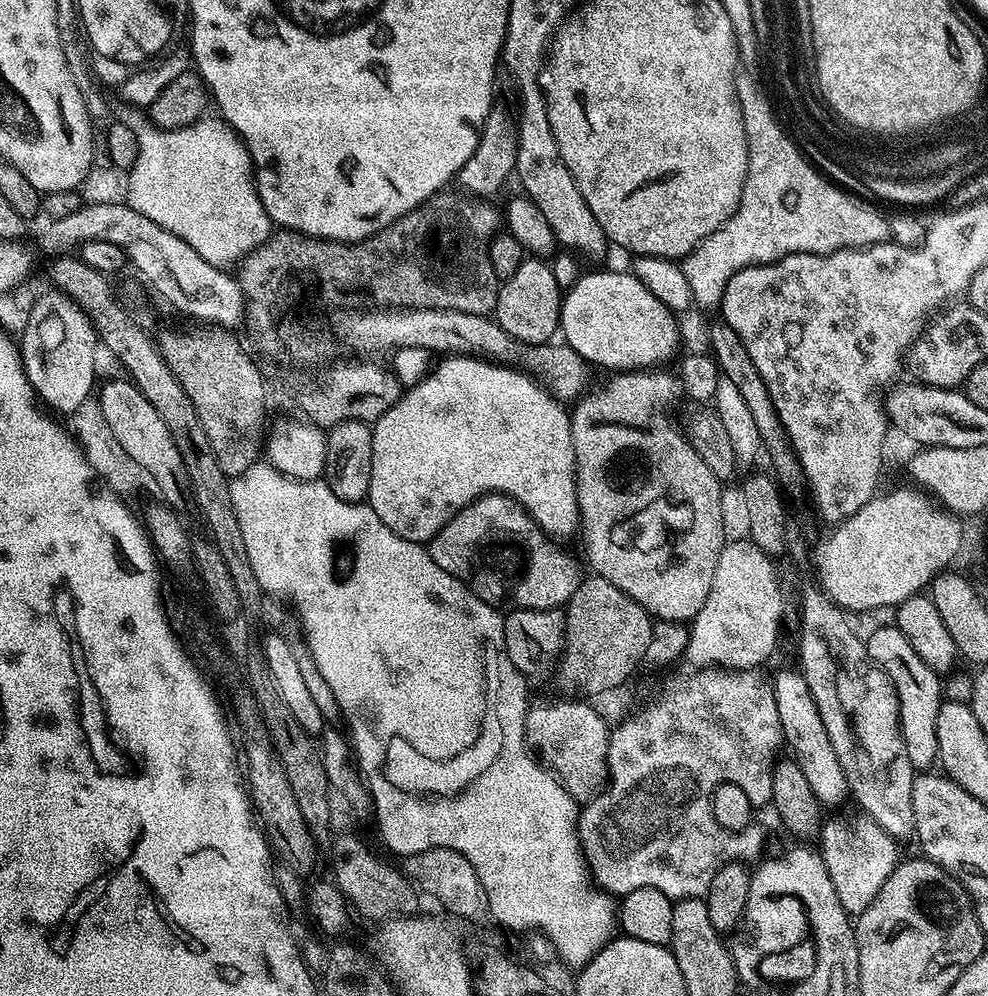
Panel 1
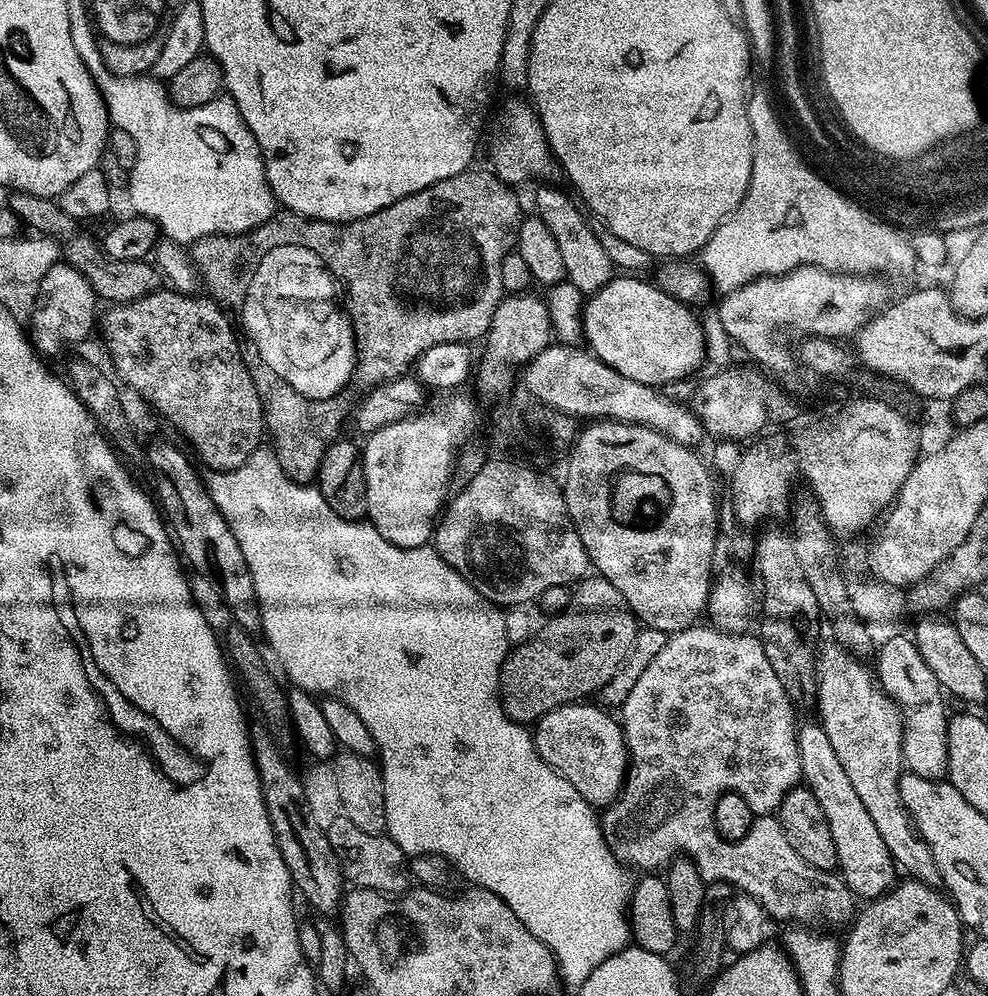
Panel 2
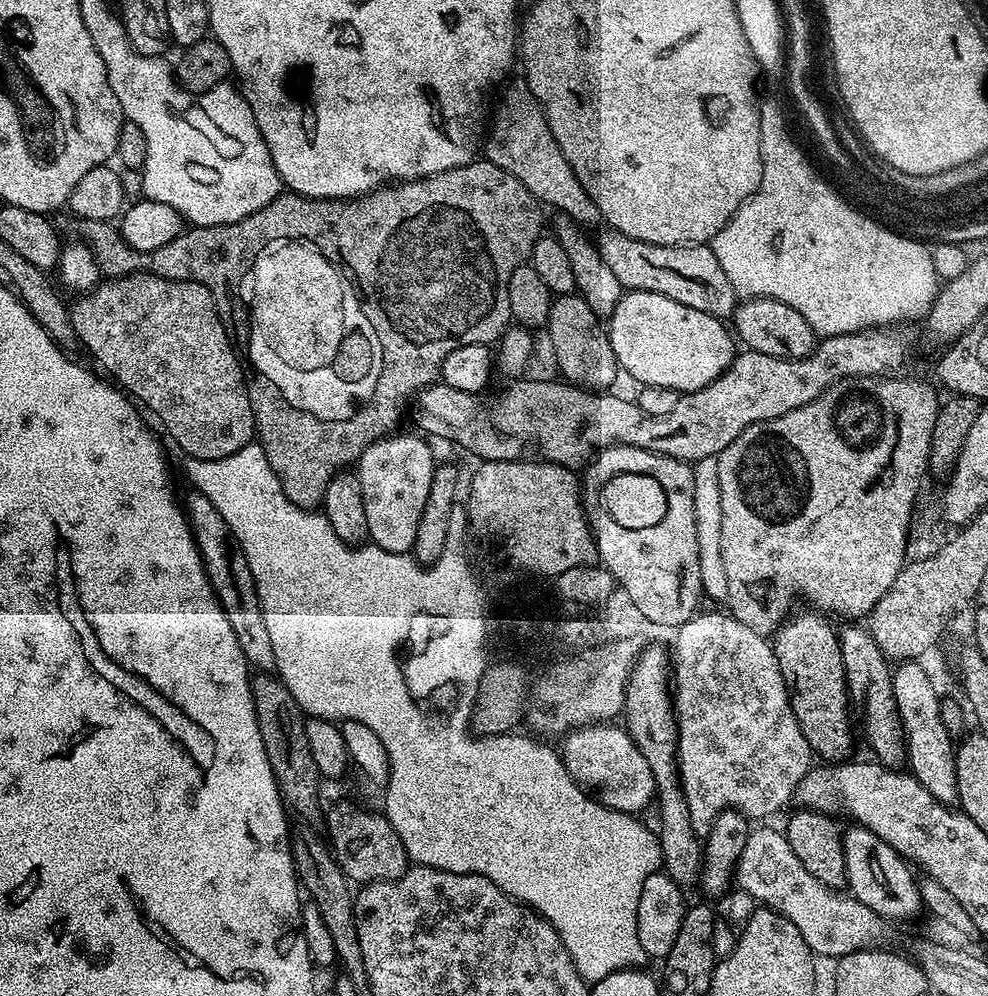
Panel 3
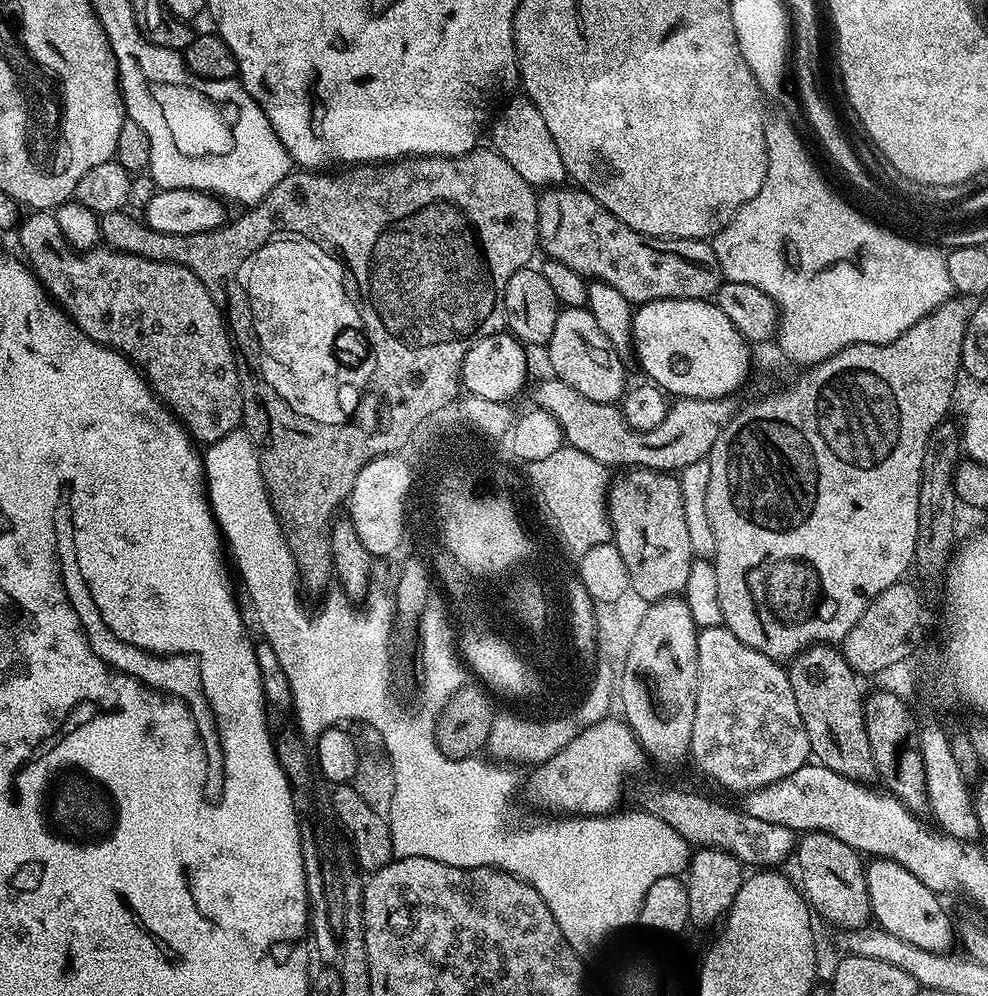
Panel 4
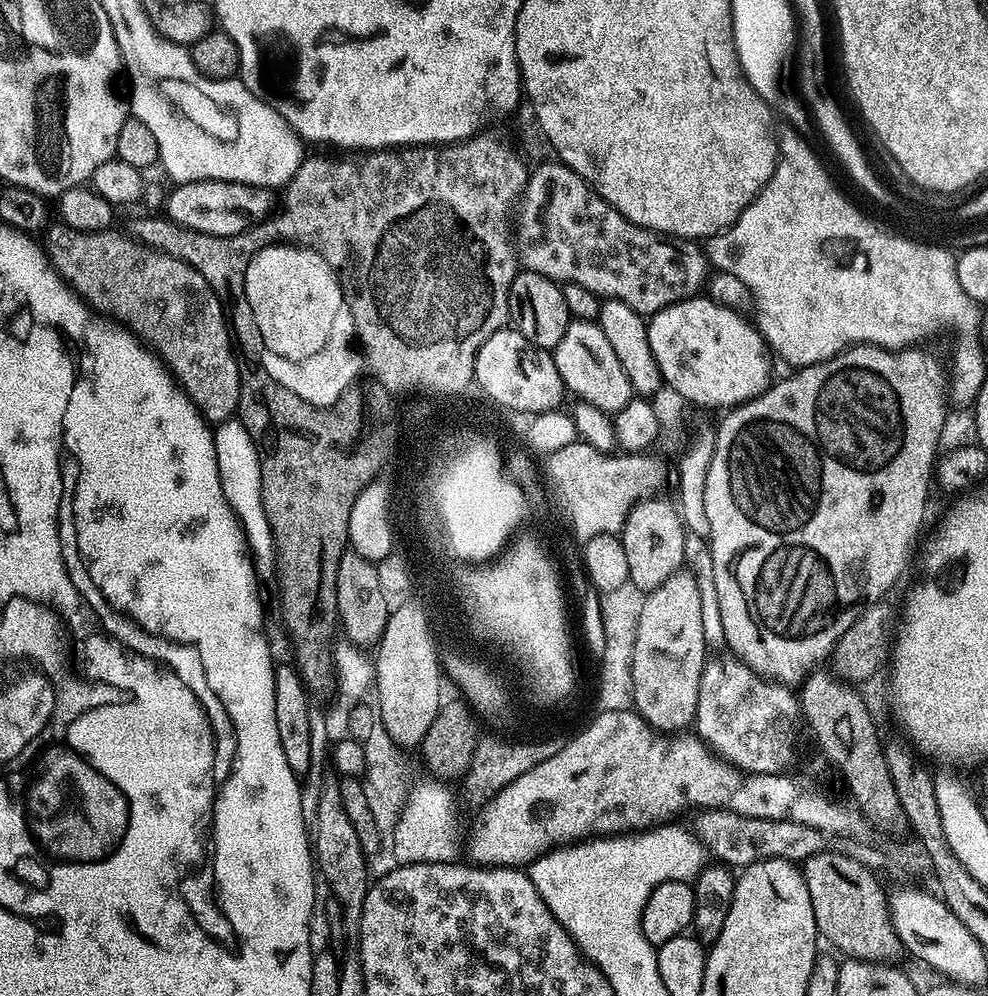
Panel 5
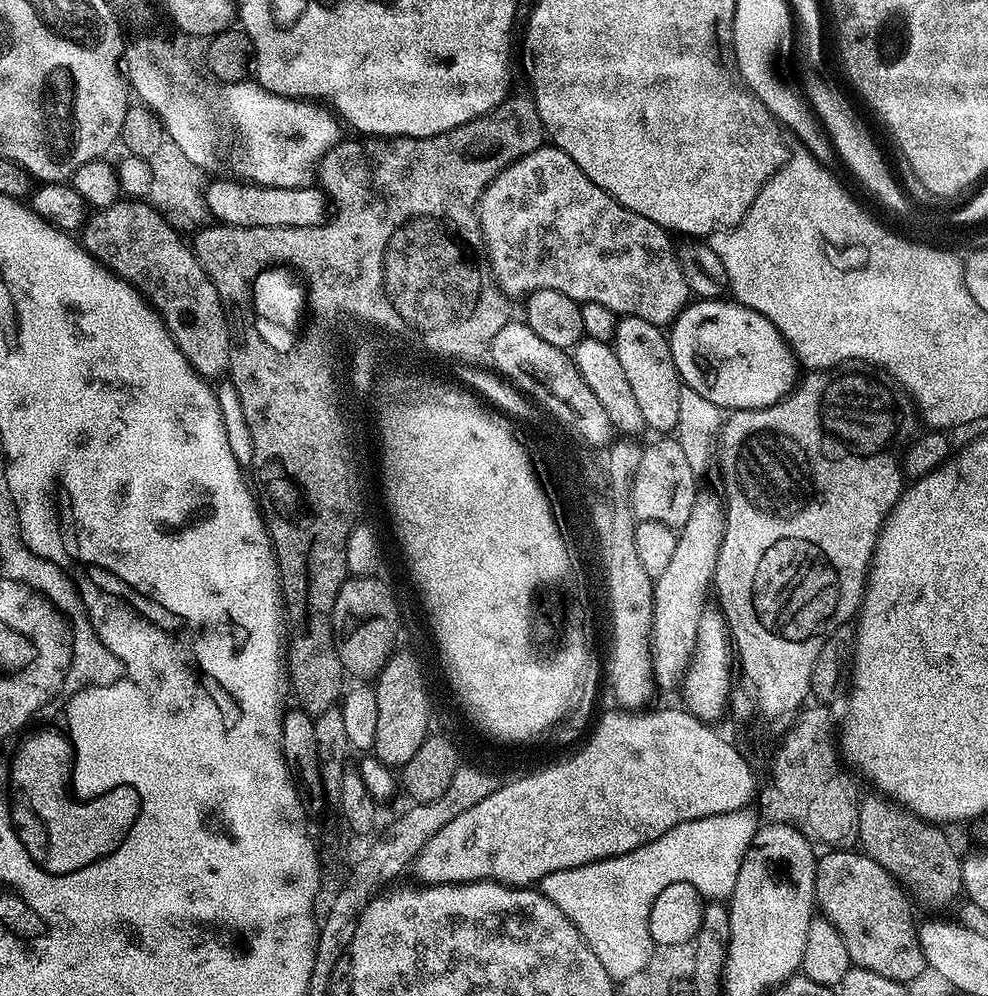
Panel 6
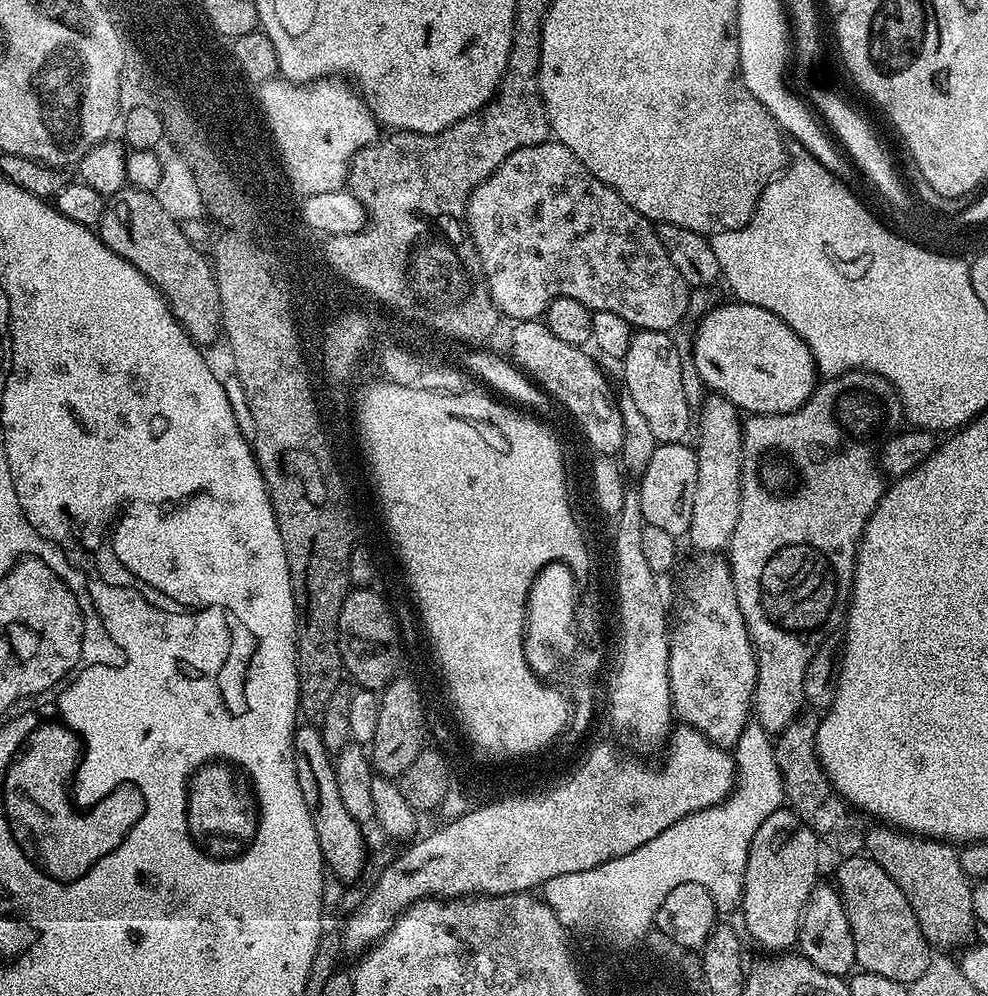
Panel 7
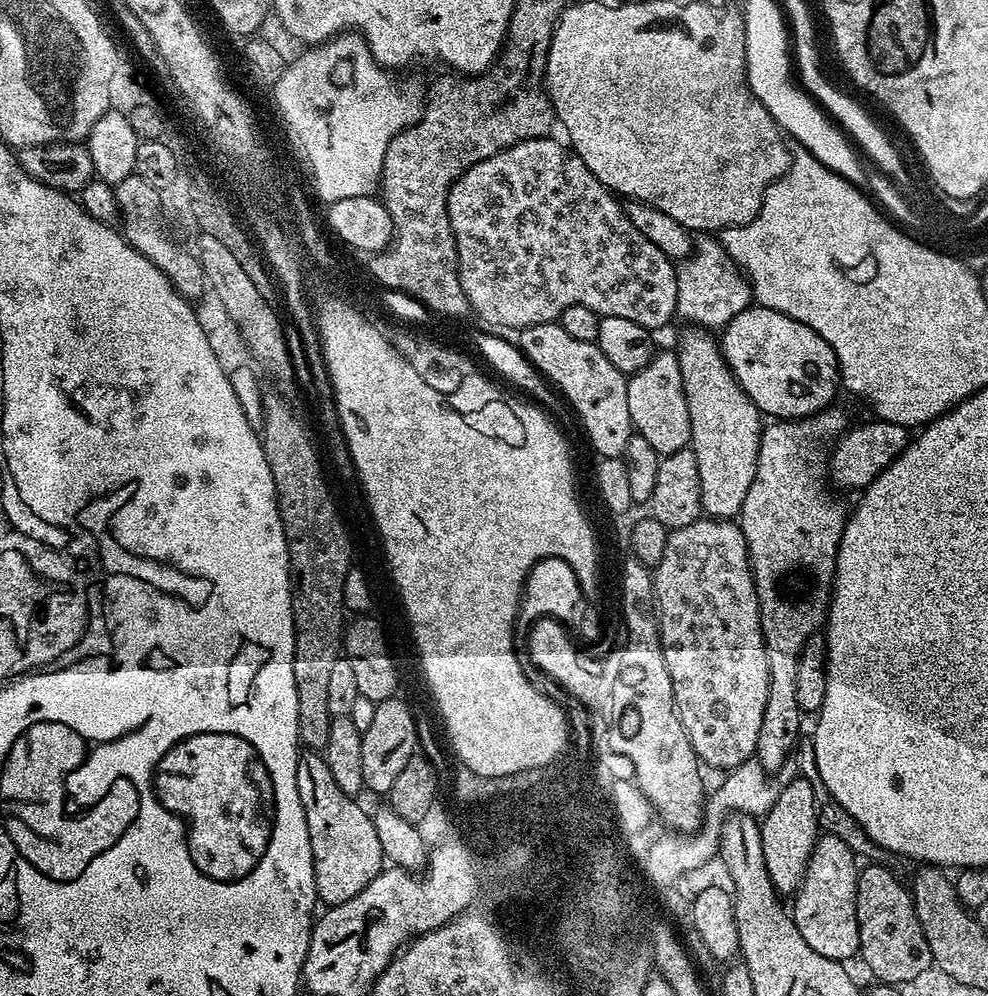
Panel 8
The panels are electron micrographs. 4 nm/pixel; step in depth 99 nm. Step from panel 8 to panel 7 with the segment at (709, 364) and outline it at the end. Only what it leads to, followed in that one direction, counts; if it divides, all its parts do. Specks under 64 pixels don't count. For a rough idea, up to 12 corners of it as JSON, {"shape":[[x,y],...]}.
{"shape":[[709,395],[686,540],[727,549],[740,513],[741,413]]}

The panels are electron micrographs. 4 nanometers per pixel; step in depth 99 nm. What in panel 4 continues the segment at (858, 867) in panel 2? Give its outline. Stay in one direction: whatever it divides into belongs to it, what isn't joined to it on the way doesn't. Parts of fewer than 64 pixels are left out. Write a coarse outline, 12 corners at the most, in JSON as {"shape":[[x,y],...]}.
{"shape":[[883,858],[864,874],[872,920],[894,938],[947,952],[954,921],[937,893]]}

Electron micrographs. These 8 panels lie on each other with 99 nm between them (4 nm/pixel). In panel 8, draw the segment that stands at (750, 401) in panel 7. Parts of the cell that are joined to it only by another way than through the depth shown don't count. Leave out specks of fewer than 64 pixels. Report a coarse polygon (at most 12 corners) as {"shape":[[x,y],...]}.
{"shape":[[759,306],[719,337],[765,417],[823,412],[840,384],[810,326]]}

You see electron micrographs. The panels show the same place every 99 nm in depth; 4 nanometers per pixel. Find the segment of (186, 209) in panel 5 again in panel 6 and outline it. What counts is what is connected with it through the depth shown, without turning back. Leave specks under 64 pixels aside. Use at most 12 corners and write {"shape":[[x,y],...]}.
{"shape":[[207,181],[203,207],[234,227],[314,227],[316,186]]}

